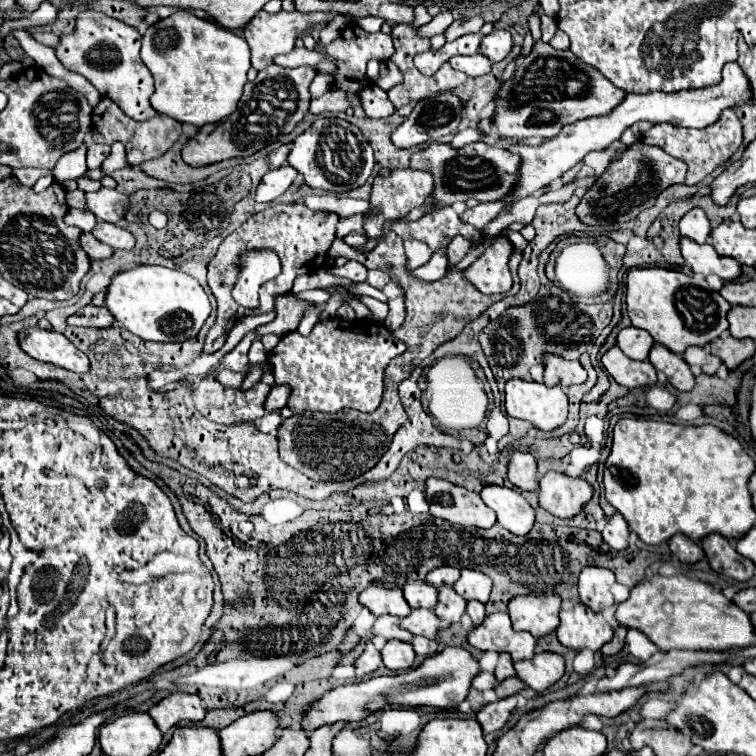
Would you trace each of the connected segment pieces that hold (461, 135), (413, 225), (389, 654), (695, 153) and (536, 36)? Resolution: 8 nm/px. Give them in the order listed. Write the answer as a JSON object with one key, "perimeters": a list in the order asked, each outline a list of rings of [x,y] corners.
{"perimeters":[[[[469,128],[469,130],[461,130],[461,132],[457,132],[457,134],[453,136],[453,140],[451,140],[453,148],[461,148],[461,146],[465,146],[465,144],[475,142],[475,134],[481,134],[481,132],[479,132],[477,128]]],[[[451,206],[433,210],[431,214],[419,218],[417,222],[403,222],[403,220],[393,222],[391,230],[397,236],[401,236],[403,240],[405,238],[423,240],[433,250],[437,250],[441,246],[447,246],[447,242],[451,242],[451,238],[455,234],[465,236],[469,242],[475,242],[477,238],[479,240],[483,238],[479,232],[475,232],[475,228],[471,228],[469,224],[463,224]]],[[[399,640],[387,642],[381,650],[381,656],[383,656],[383,664],[389,670],[409,670],[415,660],[413,646],[407,642],[399,642]]],[[[725,110],[721,114],[721,118],[701,130],[695,128],[679,128],[675,124],[655,124],[651,130],[647,130],[643,134],[643,142],[649,146],[659,146],[661,150],[665,150],[667,154],[671,154],[673,158],[683,160],[689,170],[687,170],[687,186],[693,186],[697,182],[701,182],[705,176],[709,176],[717,166],[725,164],[741,146],[743,142],[743,134],[741,134],[741,122],[737,118],[737,114],[733,110]]],[[[542,10],[532,12],[528,17],[528,26],[532,34],[534,43],[541,38],[540,17],[543,14]]]]}

